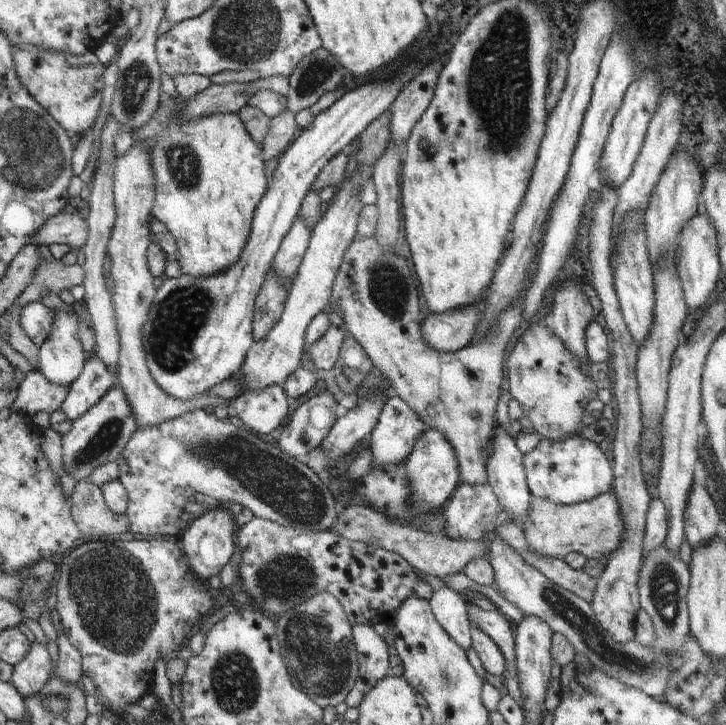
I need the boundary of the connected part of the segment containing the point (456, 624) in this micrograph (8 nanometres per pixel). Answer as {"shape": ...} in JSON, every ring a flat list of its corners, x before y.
{"shape":[[447,588,434,590,428,602,436,622,442,630,466,652,472,647,472,628,466,612,467,601,464,595]]}

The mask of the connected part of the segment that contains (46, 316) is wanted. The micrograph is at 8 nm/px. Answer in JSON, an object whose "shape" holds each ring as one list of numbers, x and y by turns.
{"shape":[[40,301,28,304,22,308,20,326,32,343,40,348,48,339,49,330,54,326,54,310,44,306]]}

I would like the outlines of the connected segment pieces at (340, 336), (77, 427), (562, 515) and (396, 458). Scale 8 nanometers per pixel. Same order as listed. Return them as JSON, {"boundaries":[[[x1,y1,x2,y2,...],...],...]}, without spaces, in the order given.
{"boundaries":[[[330,308,328,318,330,318,330,329,318,342,308,345,305,349,308,351,308,357,312,364,319,371,328,371,336,365,340,355,340,346,344,342,344,334,347,331,345,321,333,312]],[[112,388,94,404,84,416,72,422,68,434,61,438,62,464,64,472,68,472,76,482,89,479,92,472,106,462,118,462,126,444,137,430,134,412,126,402,122,388]],[[614,490,600,494,587,502,572,505,558,505,533,496,526,522,521,528,532,552,559,560,563,560,564,556,571,553,582,554,587,560,598,556,608,558,614,550,618,550,624,538,624,520]],[[391,394,384,402,380,417,376,422,376,427,368,437,372,453,371,466,390,466,390,464,400,464,405,462,411,454,418,438,425,432,425,426,418,415,402,398]]]}

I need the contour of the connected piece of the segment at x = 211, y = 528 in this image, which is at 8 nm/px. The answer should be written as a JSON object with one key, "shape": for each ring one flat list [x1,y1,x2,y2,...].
{"shape":[[221,508,196,517,192,524,186,526,186,531,182,532,182,552,189,570,196,578,209,581,212,576,214,579,215,575,222,572,235,551,236,528,231,514]]}

